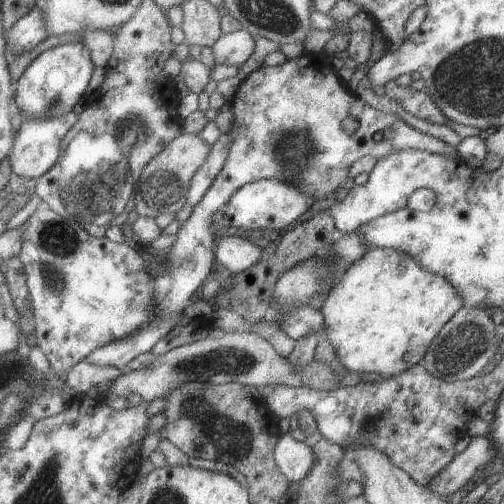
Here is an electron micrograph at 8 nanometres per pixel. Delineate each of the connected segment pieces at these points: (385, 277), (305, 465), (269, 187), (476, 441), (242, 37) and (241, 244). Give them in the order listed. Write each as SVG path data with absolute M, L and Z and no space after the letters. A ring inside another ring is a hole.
M385 247L369 249L352 262L321 300L319 311L324 322L324 339L331 343L337 363L347 371L375 372L388 378L422 360L440 326L461 306L462 298L450 282L421 269L407 254Z
M283 433L274 448L274 461L281 474L291 482L301 482L311 470L314 458L310 446Z
M277 177L273 179L259 179L251 183L244 184L239 190L227 199L222 206L224 212L222 222L231 224L235 228L243 228L259 233L262 228L267 230L283 230L292 226L295 222L308 214L314 200L305 191L300 191L296 184L289 183L285 179Z
M485 435L471 437L462 452L453 458L431 477L427 487L433 494L445 497L459 490L468 480L475 480L477 473L491 461L497 452Z
M243 28L232 33L222 34L210 46L216 64L239 66L252 53L252 36Z
M234 235L219 237L219 242L214 246L214 254L214 258L217 258L215 263L221 263L233 275L263 258L254 244Z

